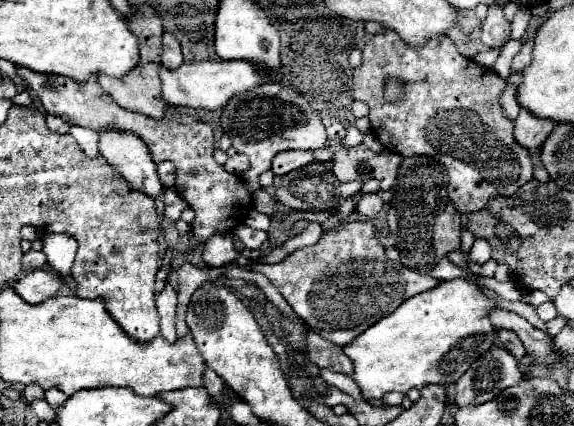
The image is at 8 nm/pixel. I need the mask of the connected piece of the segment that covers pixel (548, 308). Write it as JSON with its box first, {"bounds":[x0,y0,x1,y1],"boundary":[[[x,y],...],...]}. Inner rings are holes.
{"bounds":[536,300,558,320],"boundary":[[[548,300],[548,302],[544,302],[544,304],[540,304],[538,308],[536,308],[536,312],[538,312],[538,316],[542,318],[542,320],[552,320],[552,318],[556,318],[558,316],[558,312],[556,312],[556,306]]]}

